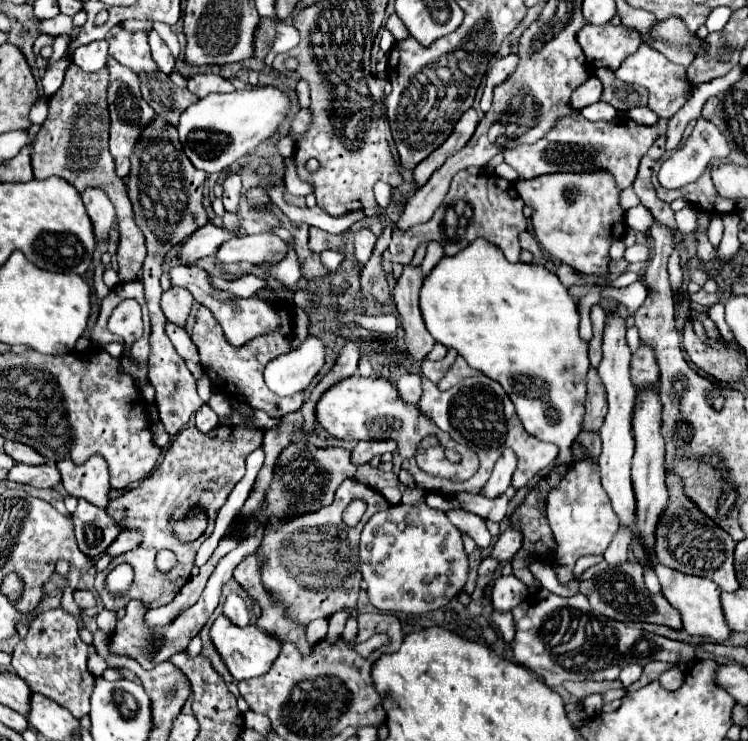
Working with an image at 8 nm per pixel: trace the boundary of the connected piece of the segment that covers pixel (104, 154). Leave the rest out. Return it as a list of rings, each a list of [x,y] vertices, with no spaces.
[[[72,63],[66,71],[62,87],[50,97],[48,119],[44,121],[40,131],[30,139],[30,157],[36,179],[56,175],[66,179],[78,191],[84,191],[86,187],[100,187],[108,195],[108,199],[116,209],[118,227],[120,227],[120,245],[116,259],[118,259],[118,275],[120,281],[124,283],[138,279],[138,273],[146,257],[146,245],[142,231],[134,223],[134,213],[126,193],[126,183],[116,175],[112,155],[108,151],[110,115],[108,115],[106,91],[108,91],[106,67],[96,73],[84,73],[78,65]]]

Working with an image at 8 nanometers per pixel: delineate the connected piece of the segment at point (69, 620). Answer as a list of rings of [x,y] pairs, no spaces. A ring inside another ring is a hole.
[[[48,609],[32,621],[28,635],[16,645],[12,653],[12,667],[28,683],[28,687],[34,693],[42,693],[66,707],[76,719],[90,713],[90,693],[96,683],[86,665],[88,647],[80,639],[82,625],[82,617],[70,615],[64,609]]]

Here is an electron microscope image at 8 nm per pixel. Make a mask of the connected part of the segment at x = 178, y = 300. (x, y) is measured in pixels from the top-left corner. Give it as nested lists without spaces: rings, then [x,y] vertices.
[[[170,287],[168,291],[164,291],[164,295],[162,295],[162,311],[164,311],[168,321],[182,327],[186,323],[188,315],[190,315],[190,307],[192,307],[190,291],[184,291],[180,287]]]

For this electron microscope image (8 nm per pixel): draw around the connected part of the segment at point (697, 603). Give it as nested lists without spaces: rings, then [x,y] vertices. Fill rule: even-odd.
[[[656,565],[656,575],[660,579],[662,585],[662,593],[664,597],[680,611],[682,621],[684,621],[684,631],[692,637],[706,637],[714,643],[726,643],[732,635],[726,619],[724,619],[724,611],[722,611],[722,603],[720,603],[720,587],[716,587],[716,583],[712,583],[710,579],[704,577],[694,577],[694,575],[684,575],[678,571],[672,571],[664,565]]]

